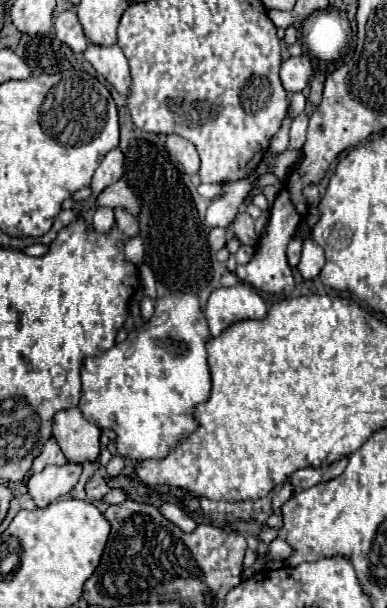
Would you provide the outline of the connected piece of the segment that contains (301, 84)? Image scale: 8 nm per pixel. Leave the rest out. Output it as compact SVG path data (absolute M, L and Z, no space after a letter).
M308 55L288 57L280 65L280 79L284 81L284 89L288 93L302 91L308 85L310 75L312 75L312 65L310 65Z

